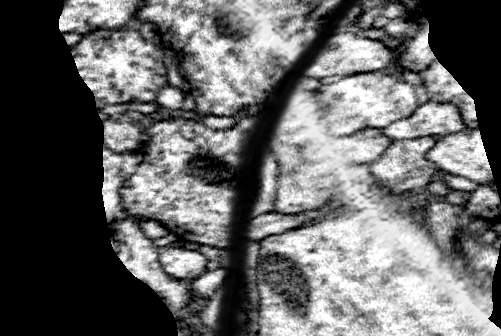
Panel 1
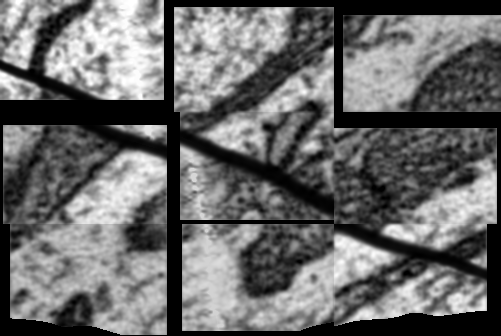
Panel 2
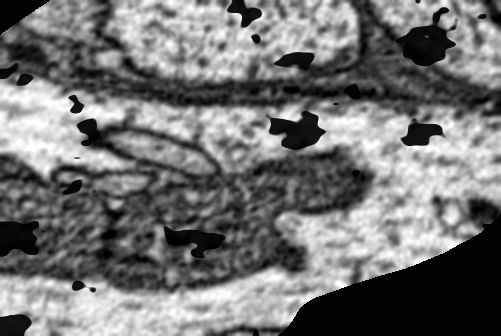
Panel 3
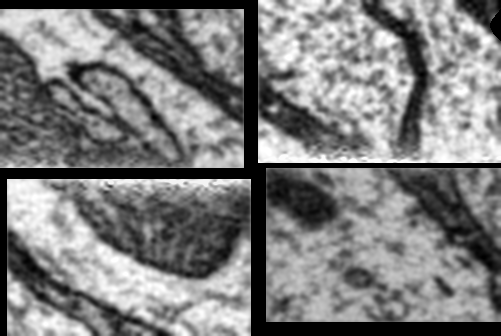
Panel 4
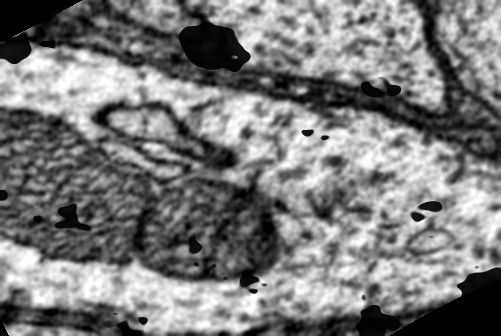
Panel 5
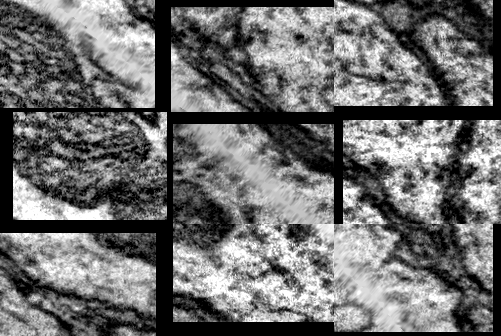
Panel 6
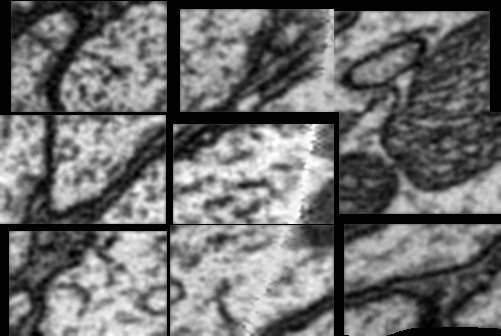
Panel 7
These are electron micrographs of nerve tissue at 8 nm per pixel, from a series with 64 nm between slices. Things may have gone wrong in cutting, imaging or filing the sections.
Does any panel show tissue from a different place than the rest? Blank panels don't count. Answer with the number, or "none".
1

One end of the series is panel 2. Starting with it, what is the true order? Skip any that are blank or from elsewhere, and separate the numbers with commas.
2, 3, 4, 5, 6, 7

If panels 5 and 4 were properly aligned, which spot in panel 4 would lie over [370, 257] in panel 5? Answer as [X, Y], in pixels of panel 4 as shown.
[300, 267]

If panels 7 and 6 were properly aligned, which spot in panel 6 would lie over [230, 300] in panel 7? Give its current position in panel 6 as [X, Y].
[283, 312]

